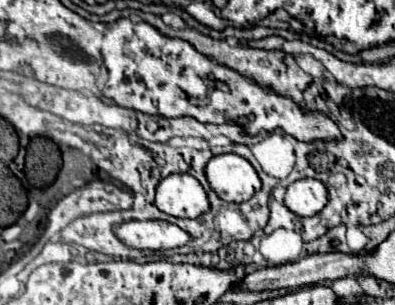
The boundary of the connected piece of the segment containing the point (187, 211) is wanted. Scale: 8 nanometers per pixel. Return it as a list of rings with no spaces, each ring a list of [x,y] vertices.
[[[169,174],[157,186],[155,206],[177,218],[197,218],[209,210],[209,200],[193,176]]]

